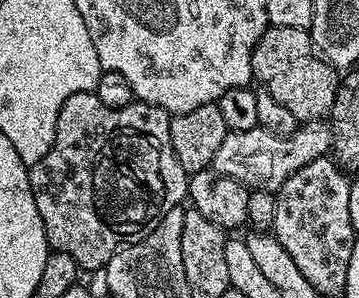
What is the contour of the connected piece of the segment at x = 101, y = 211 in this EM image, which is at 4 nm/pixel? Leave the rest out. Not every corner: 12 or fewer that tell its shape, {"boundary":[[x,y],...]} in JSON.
{"boundary":[[79,92],[28,167],[50,251],[100,271],[186,201],[170,117]]}

